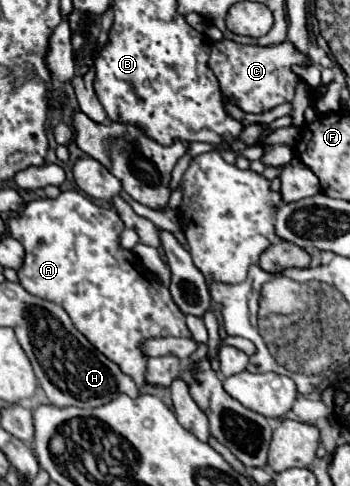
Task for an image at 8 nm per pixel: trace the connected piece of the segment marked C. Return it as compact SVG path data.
M221 39L211 45L209 67L215 73L223 101L235 103L241 111L247 113L265 113L281 103L291 103L295 97L295 87L299 85L299 75L293 73L293 65L311 65L307 55L295 51L289 41L283 41L275 47L259 47L259 45L239 45L229 39Z

